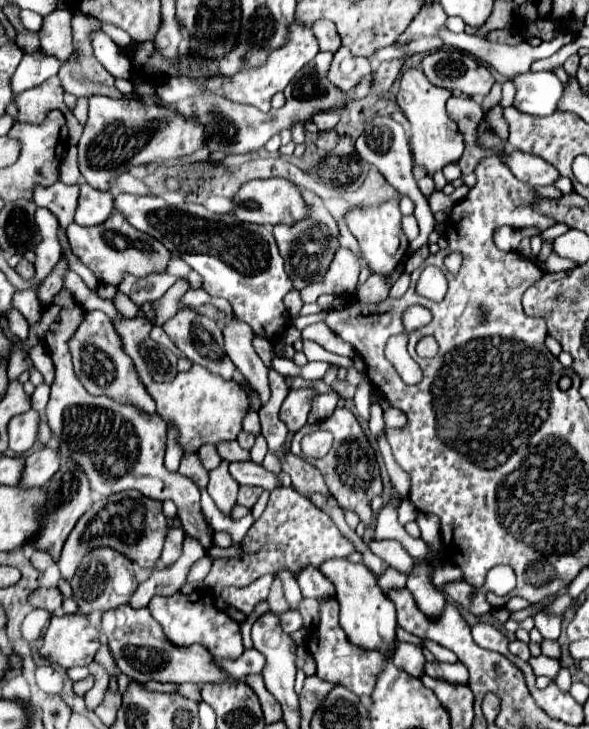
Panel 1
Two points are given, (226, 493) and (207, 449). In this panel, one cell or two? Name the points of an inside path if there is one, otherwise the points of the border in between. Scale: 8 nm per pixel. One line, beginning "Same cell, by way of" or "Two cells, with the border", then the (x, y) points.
Two cells, with the border (208, 472), (210, 470), (213, 470), (214, 468), (217, 468), (218, 466), (221, 466), (223, 460)

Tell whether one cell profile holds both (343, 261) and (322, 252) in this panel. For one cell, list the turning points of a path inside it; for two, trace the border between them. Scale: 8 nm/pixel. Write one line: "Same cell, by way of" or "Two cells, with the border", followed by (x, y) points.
Two cells, with the border (300, 291), (306, 288), (306, 286), (321, 282), (324, 279), (336, 252), (341, 247)

